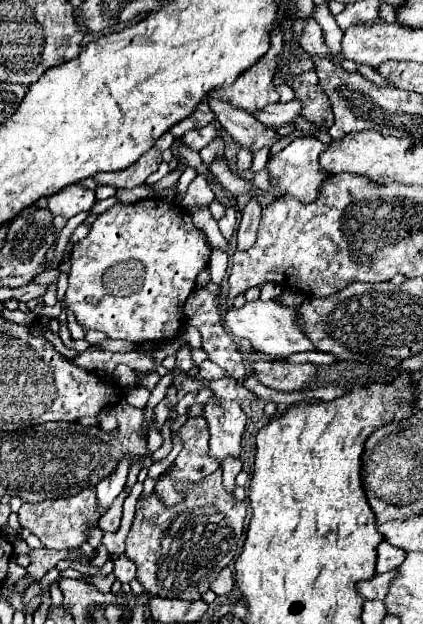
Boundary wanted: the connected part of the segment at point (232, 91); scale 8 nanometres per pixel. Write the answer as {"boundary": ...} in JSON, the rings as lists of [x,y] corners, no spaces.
{"boundary":[[[274,28],[270,38],[270,50],[252,68],[240,74],[232,86],[216,88],[210,96],[250,114],[260,112],[268,104],[276,104],[278,92],[272,83],[272,76],[275,74],[276,57],[283,49],[282,30]]]}

